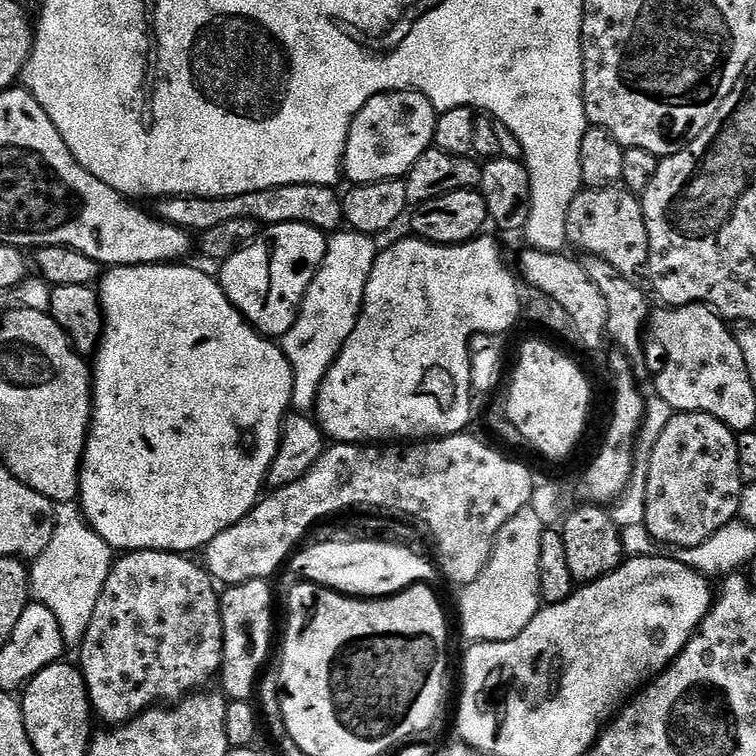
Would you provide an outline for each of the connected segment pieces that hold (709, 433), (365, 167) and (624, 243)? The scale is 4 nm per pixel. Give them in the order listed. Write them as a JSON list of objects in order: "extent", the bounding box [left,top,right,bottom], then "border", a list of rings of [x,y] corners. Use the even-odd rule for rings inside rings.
[{"extent":[644,412,746,550],"border":[[[677,412],[670,418],[666,430],[659,435],[650,454],[649,477],[646,478],[646,512],[644,526],[655,543],[669,544],[672,550],[698,547],[716,531],[740,515],[740,500],[746,487],[738,474],[737,433],[731,432],[718,418],[701,412]]]},{"extent":[343,92,436,185],"border":[[[384,92],[381,96],[370,98],[366,106],[354,118],[354,122],[348,131],[348,141],[344,151],[343,175],[349,185],[373,184],[383,180],[399,180],[408,175],[409,170],[422,158],[427,148],[433,147],[436,139],[435,104],[431,104],[421,92]]]},{"extent":[566,186,648,277],"border":[[[623,186],[581,190],[574,198],[574,202],[570,202],[570,214],[566,214],[566,234],[573,249],[581,248],[581,253],[610,262],[610,266],[614,266],[614,270],[618,270],[623,276],[635,277],[636,272],[643,273],[648,267],[648,235],[644,206],[637,193],[629,192]]]}]

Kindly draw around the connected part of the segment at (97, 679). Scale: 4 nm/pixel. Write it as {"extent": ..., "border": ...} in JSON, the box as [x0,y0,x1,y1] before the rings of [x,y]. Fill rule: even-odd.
{"extent":[78,548,224,726],"border":[[[141,548],[128,550],[124,556],[115,561],[112,572],[106,578],[106,586],[102,586],[102,594],[98,598],[98,606],[94,606],[94,618],[90,618],[90,626],[84,635],[84,641],[78,645],[80,660],[78,667],[84,673],[85,686],[88,687],[89,702],[91,709],[97,717],[105,720],[105,725],[119,726],[129,724],[131,720],[141,716],[149,708],[160,705],[172,706],[177,702],[209,687],[212,678],[219,677],[220,668],[224,665],[224,631],[222,630],[222,614],[220,613],[221,593],[214,583],[212,575],[207,568],[196,564],[187,555],[178,552],[155,552],[153,548]]]}

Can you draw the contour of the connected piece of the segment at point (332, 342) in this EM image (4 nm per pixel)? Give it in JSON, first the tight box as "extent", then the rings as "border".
{"extent":[282,230,378,414],"border":[[[340,230],[329,239],[328,249],[326,250],[326,258],[322,262],[322,266],[318,270],[318,274],[314,274],[314,282],[310,282],[310,290],[304,299],[304,305],[300,307],[300,315],[296,317],[294,326],[290,326],[290,330],[284,337],[282,337],[282,347],[286,358],[292,367],[292,377],[294,378],[294,390],[292,391],[292,408],[300,414],[312,414],[316,411],[316,399],[320,393],[322,382],[326,378],[326,374],[330,370],[332,363],[338,358],[338,354],[342,350],[342,346],[346,342],[346,338],[350,338],[350,334],[355,330],[356,323],[360,317],[361,310],[364,309],[364,295],[366,294],[366,286],[370,282],[370,270],[374,270],[374,262],[376,261],[376,254],[378,251],[377,241],[371,236],[363,236],[361,232],[354,232],[351,230]]]}

